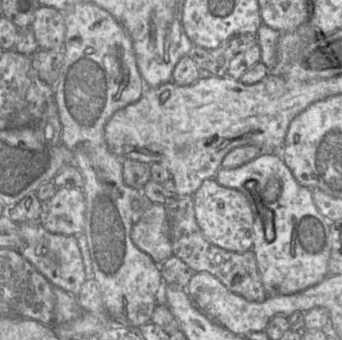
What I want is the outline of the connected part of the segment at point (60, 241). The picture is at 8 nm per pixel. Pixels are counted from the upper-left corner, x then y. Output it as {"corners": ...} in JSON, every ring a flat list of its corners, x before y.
{"corners":[[40,222,19,223,22,246,17,250,55,287,77,296,86,281,80,248,74,235,53,234]]}

